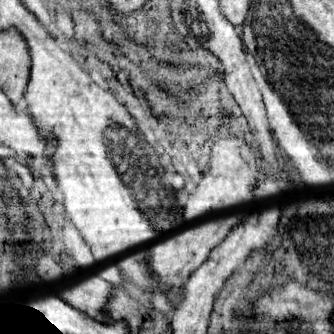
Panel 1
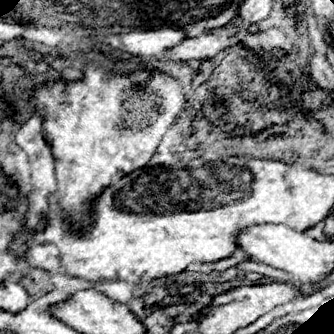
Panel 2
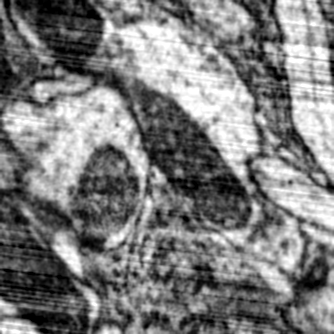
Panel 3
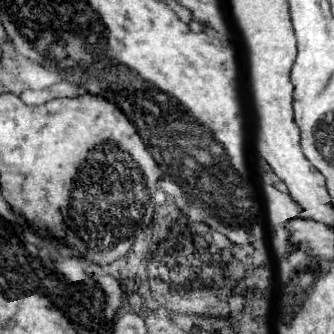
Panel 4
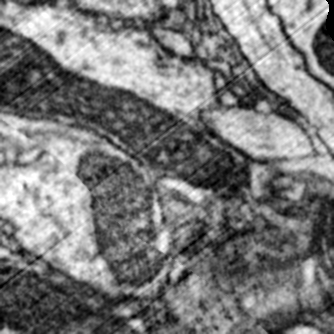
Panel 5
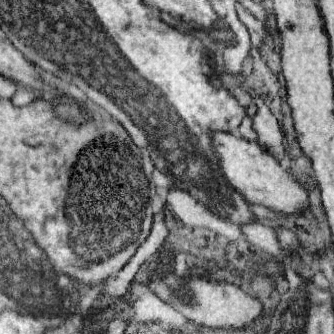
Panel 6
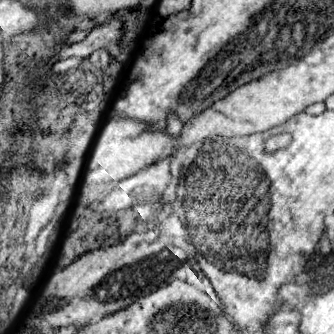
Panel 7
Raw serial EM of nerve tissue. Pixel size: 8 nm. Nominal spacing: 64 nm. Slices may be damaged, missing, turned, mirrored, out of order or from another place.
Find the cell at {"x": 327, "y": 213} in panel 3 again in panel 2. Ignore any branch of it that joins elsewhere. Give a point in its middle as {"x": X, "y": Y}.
{"x": 310, "y": 260}

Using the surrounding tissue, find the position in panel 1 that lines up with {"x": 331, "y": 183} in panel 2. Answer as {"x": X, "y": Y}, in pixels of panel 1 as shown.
{"x": 55, "y": 58}

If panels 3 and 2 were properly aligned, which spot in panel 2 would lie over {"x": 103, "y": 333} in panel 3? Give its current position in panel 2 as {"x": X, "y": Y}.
{"x": 242, "y": 6}

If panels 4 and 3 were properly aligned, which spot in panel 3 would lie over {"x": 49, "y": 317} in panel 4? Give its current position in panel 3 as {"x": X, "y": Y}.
{"x": 20, "y": 324}

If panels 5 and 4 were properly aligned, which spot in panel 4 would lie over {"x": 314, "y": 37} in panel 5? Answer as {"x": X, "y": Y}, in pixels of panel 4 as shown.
{"x": 316, "y": 121}

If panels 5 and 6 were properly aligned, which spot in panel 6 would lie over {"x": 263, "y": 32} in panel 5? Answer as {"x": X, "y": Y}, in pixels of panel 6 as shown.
{"x": 313, "y": 88}

